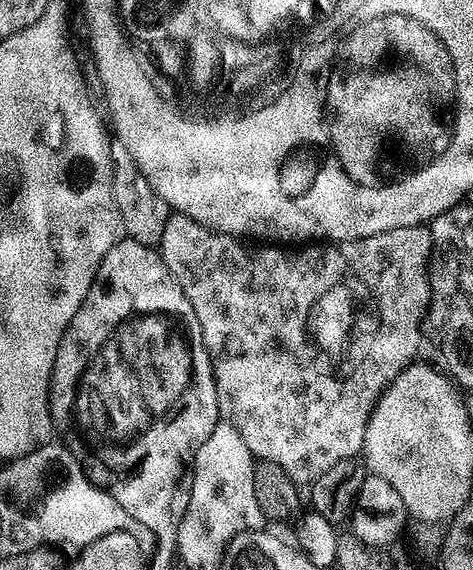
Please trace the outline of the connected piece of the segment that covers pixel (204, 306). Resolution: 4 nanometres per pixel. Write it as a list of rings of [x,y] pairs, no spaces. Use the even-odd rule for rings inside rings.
[[[171,213],[163,226],[157,250],[177,285],[181,285],[185,297],[189,297],[189,305],[193,305],[193,314],[197,316],[197,325],[201,325],[201,341],[211,358],[222,422],[233,425],[233,429],[241,433],[241,441],[245,441],[256,460],[273,461],[273,465],[281,465],[281,469],[285,469],[285,473],[289,473],[289,477],[297,485],[311,485],[339,461],[354,459],[362,452],[367,421],[375,403],[383,395],[388,384],[418,356],[415,354],[419,351],[419,339],[421,343],[423,316],[427,313],[427,302],[431,299],[431,233],[426,226],[420,225],[393,229],[364,239],[350,239],[344,243],[323,241],[318,245],[303,245],[298,249],[259,245],[256,246],[259,247],[256,251],[250,251],[242,245],[247,246],[236,236],[221,235],[189,217]]]

